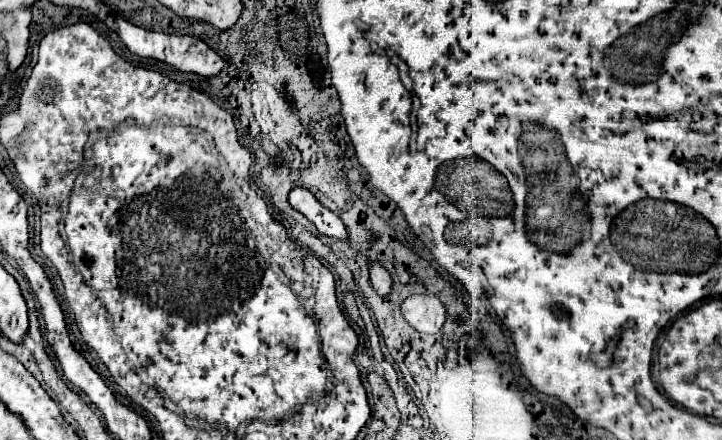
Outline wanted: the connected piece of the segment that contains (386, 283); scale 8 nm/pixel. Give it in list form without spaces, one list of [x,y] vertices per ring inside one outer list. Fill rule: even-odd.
[[[370,261],[370,281],[380,295],[386,295],[392,291],[392,277],[378,261]]]

